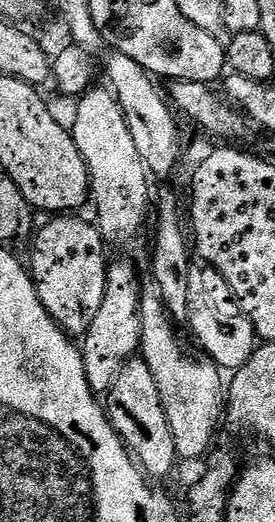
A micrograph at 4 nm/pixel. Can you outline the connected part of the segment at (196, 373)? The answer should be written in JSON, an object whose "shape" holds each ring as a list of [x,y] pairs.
{"shape":[[[143,298],[139,304],[141,317],[141,360],[148,365],[160,394],[161,405],[168,417],[168,429],[172,429],[174,453],[179,460],[198,459],[210,447],[214,430],[224,415],[226,405],[226,383],[221,370],[210,359],[196,360],[184,355],[180,341],[174,331],[175,324],[163,308],[161,300]]]}

